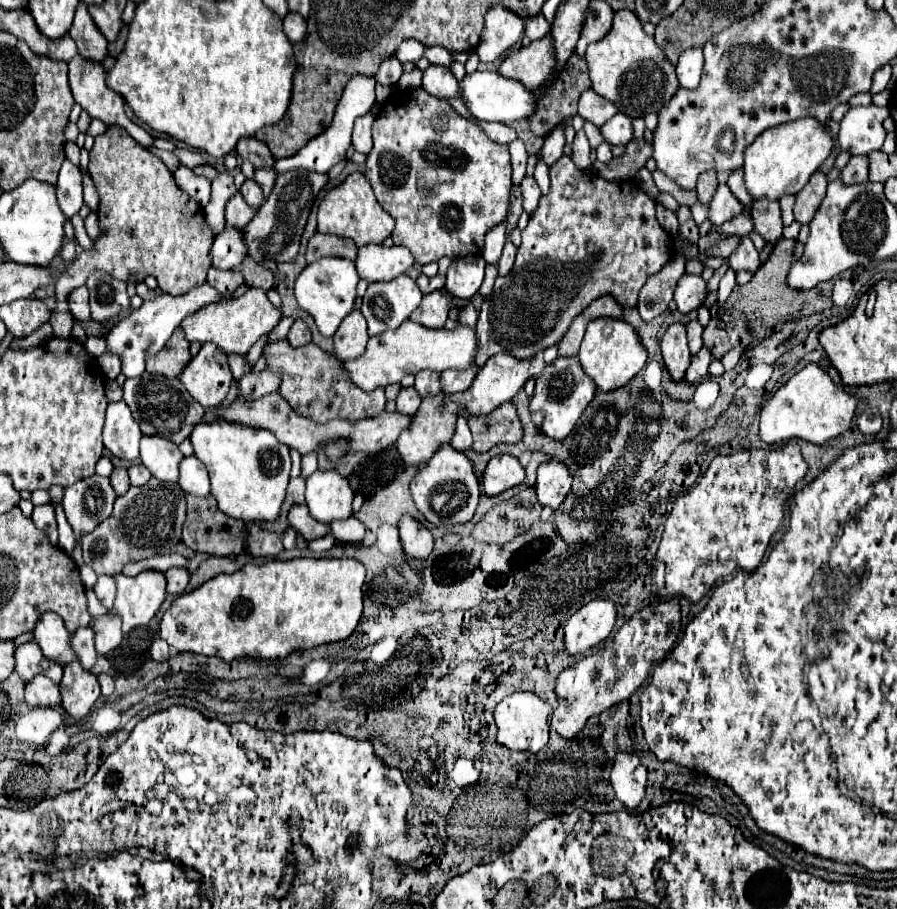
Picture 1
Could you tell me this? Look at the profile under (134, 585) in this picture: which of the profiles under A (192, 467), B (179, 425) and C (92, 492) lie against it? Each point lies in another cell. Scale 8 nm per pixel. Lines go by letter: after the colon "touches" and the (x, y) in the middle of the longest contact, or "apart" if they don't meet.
A: apart
B: apart
C: apart

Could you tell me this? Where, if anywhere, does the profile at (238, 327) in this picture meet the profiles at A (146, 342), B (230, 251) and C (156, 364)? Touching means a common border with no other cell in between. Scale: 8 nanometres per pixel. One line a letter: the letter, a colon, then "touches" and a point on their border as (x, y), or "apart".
A: touches (198, 309)
B: apart
C: touches (184, 334)

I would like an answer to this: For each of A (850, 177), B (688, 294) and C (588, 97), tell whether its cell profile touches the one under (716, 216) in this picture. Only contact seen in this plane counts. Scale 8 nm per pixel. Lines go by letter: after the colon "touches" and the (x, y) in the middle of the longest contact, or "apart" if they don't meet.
A: apart
B: apart
C: apart

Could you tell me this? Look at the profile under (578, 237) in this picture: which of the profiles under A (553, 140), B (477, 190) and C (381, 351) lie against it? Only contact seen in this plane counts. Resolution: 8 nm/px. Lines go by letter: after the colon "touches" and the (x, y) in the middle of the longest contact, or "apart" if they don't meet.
A: touches (556, 161)
B: apart
C: touches (478, 345)

